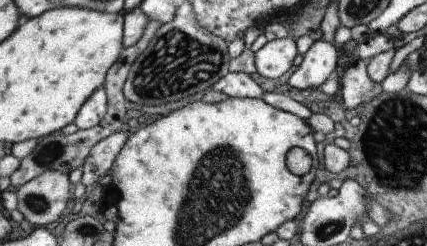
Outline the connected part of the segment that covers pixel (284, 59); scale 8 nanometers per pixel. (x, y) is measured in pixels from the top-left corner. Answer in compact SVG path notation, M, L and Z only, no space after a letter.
M287 36L267 41L253 53L255 71L262 77L276 79L290 69L296 53L295 40Z

